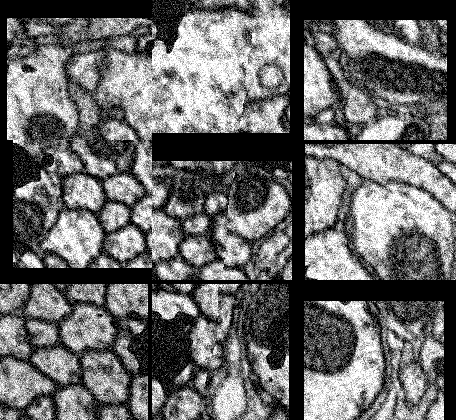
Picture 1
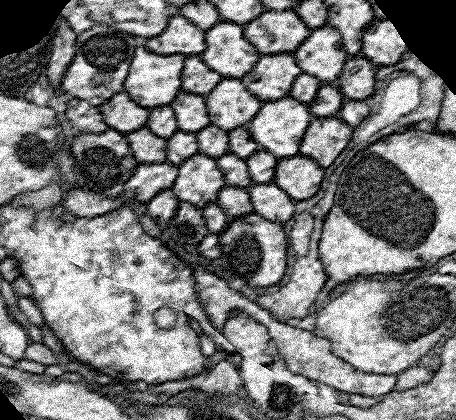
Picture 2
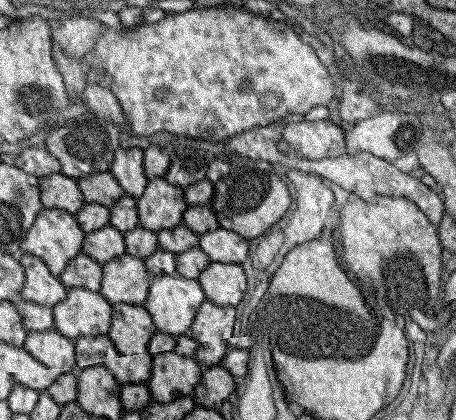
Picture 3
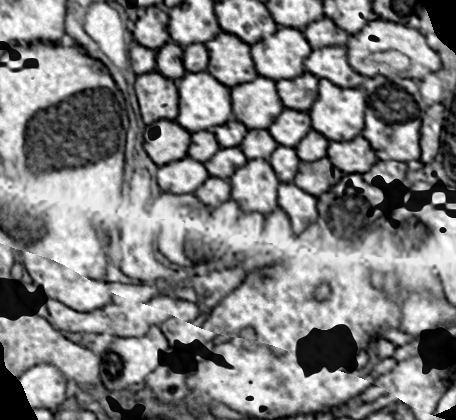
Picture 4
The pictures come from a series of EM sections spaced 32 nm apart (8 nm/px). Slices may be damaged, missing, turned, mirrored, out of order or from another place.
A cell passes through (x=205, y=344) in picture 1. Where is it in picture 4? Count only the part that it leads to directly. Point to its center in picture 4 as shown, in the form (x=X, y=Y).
(x=157, y=96)

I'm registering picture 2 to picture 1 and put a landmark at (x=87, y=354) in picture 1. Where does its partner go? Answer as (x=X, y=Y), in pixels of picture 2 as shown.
(x=247, y=33)

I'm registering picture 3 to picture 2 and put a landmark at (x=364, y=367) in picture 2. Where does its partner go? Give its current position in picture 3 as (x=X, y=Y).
(x=409, y=208)

